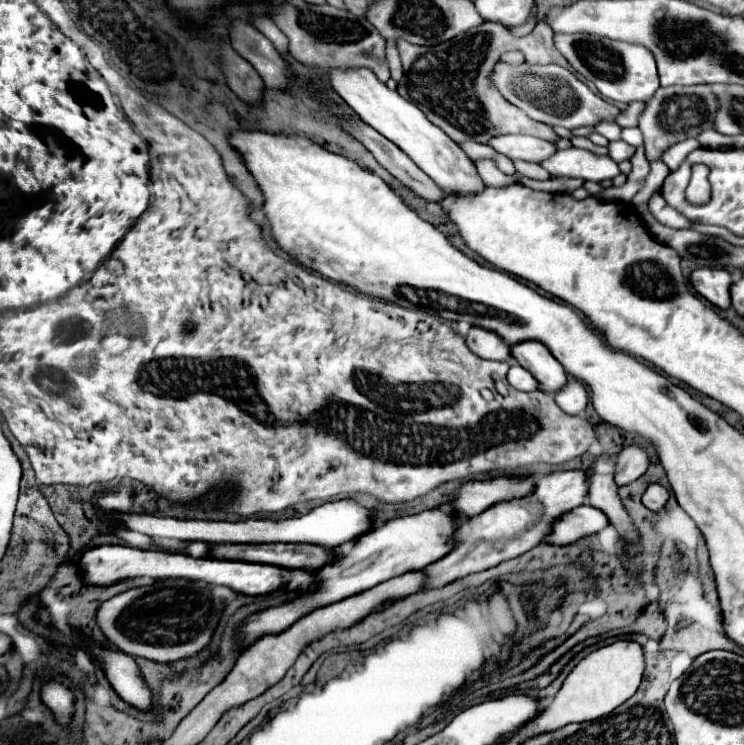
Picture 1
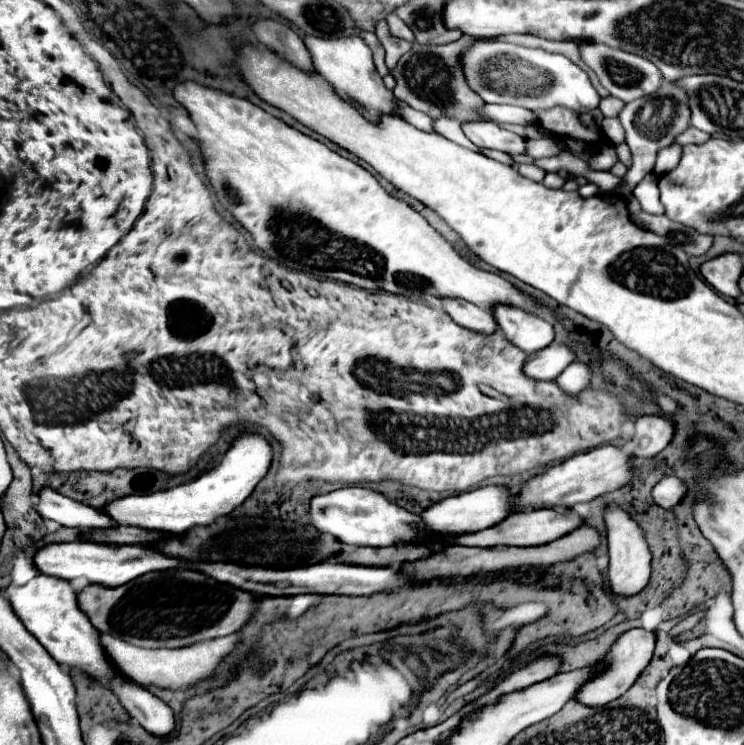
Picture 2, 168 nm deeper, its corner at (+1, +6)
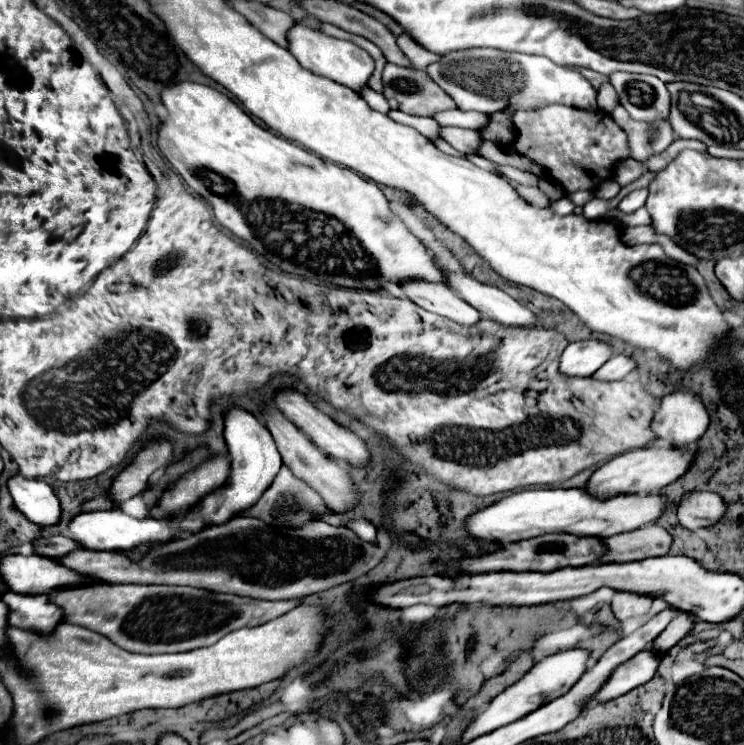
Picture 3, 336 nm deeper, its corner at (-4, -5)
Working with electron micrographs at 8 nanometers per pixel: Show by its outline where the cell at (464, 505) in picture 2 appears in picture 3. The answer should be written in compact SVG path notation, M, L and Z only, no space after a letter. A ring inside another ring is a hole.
M539 488L515 492L473 514L467 522L467 532L499 544L519 542L551 532L567 532L575 536L591 536L589 532L597 532L599 538L607 538L655 522L663 508L667 508L667 498L659 494L617 494L601 500L587 492L587 488Z

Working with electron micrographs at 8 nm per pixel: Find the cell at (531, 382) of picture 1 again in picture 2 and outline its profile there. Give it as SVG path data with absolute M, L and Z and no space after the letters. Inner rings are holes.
M568 345L546 347L542 351L532 353L524 361L524 375L536 381L552 381L556 379L570 363L574 361L574 351Z

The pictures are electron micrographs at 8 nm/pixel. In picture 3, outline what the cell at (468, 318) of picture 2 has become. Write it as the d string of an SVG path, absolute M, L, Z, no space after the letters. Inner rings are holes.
M407 280L407 284L399 284L399 288L417 306L435 312L439 316L451 318L459 324L471 326L481 320L481 314L475 308L471 308L465 300L461 300L445 284L431 284L427 280Z

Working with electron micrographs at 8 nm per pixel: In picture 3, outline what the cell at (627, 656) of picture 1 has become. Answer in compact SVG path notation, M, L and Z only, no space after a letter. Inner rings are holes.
M689 612L679 614L679 616L661 632L661 636L653 642L653 648L659 648L659 652L671 650L681 638L685 638L685 636L693 630L693 624L695 624L693 614L689 614Z

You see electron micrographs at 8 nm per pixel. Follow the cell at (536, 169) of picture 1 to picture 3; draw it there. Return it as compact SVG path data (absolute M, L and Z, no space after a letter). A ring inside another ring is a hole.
M517 186L517 192L519 192L519 196L525 200L525 202L529 202L531 206L535 206L535 208L547 208L551 202L549 202L549 198L539 190L539 188L531 188L531 186Z

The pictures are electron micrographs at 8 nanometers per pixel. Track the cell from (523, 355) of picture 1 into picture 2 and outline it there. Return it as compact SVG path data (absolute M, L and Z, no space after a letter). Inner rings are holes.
M498 305L494 309L494 317L502 333L524 353L546 349L554 341L554 327L540 315L508 305Z

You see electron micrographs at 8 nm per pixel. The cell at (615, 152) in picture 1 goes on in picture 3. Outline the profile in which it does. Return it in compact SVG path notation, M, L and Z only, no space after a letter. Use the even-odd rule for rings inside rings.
M540 179L539 188L546 194L551 202L559 200L559 198L565 195L559 186L548 179Z

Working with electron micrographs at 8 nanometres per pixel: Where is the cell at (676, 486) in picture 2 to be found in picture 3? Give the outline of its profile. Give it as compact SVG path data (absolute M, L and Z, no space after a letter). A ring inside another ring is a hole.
M689 492L679 504L679 522L695 532L715 526L725 510L725 500L715 492Z

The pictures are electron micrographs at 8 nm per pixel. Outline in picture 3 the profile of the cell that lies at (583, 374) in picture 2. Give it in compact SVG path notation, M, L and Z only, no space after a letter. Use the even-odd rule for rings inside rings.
M615 354L611 360L607 360L593 376L597 380L623 380L637 368L637 362L631 356Z

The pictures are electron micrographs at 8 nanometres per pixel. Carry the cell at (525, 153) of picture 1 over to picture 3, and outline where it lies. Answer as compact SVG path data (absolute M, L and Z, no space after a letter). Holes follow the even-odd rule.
M441 126L439 128L439 138L449 142L455 150L463 154L475 154L481 138L477 130L467 130L467 128L453 128L453 126Z

